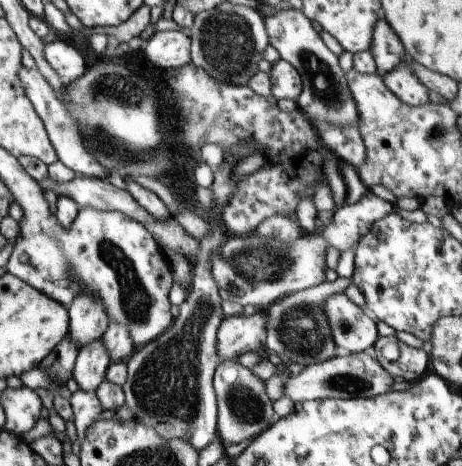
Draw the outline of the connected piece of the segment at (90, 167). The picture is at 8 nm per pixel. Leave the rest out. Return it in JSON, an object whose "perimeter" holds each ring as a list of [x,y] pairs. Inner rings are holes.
{"perimeter":[[[23,65],[19,70],[19,79],[24,89],[25,95],[32,103],[36,114],[41,118],[43,125],[54,151],[59,161],[74,171],[77,176],[83,176],[86,178],[108,178],[108,169],[102,167],[102,163],[96,161],[93,153],[88,153],[86,147],[84,147],[84,139],[80,135],[80,128],[77,125],[77,121],[73,116],[67,113],[64,105],[61,103],[55,90],[43,79],[38,69],[27,69]]]}

